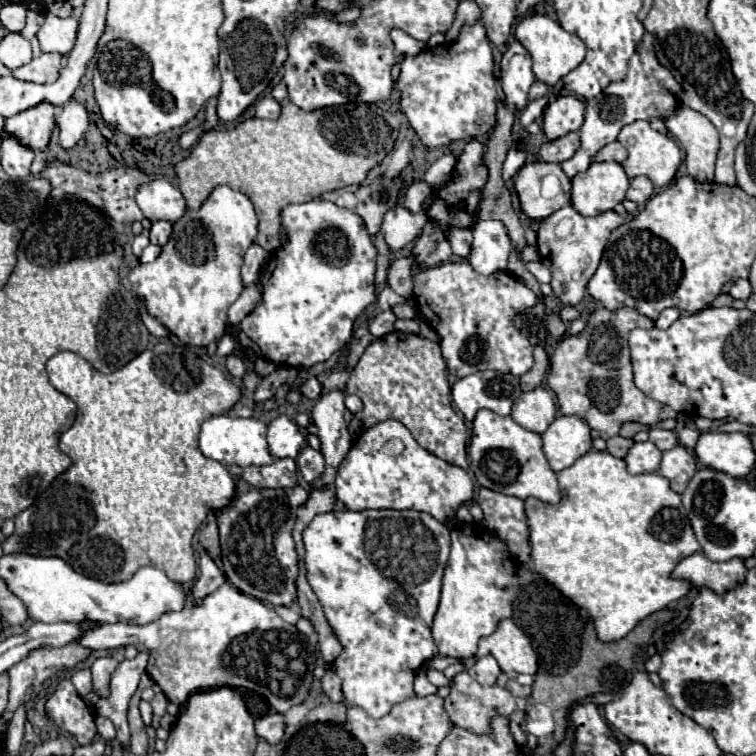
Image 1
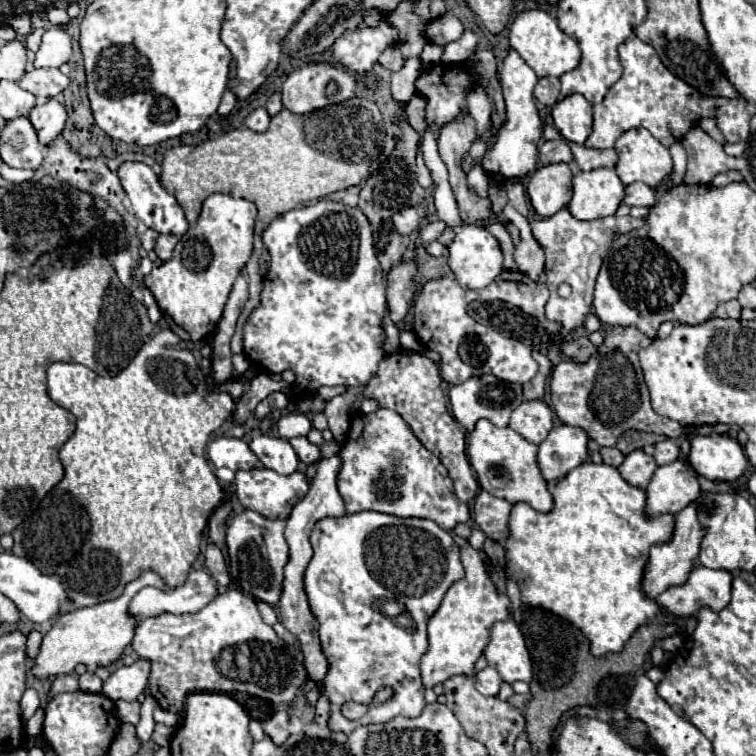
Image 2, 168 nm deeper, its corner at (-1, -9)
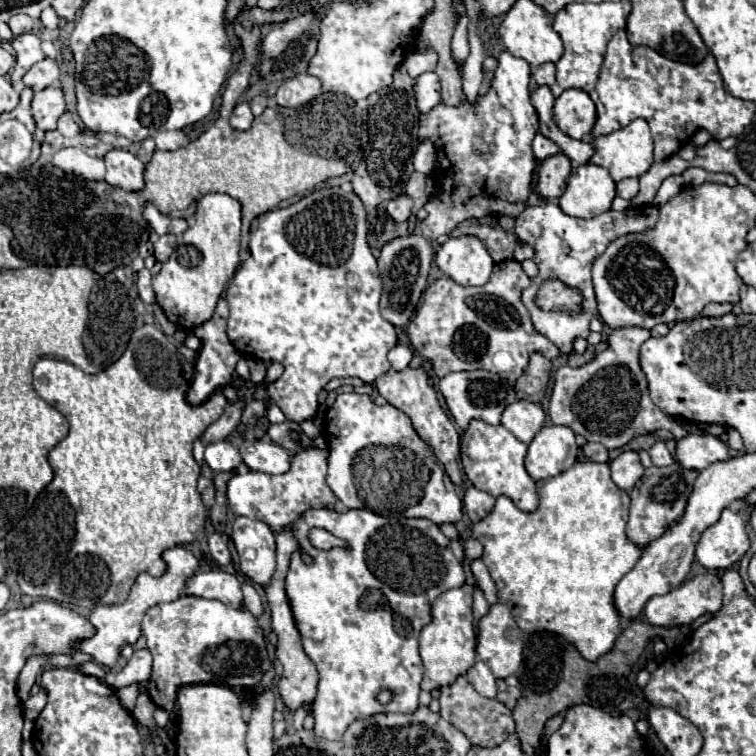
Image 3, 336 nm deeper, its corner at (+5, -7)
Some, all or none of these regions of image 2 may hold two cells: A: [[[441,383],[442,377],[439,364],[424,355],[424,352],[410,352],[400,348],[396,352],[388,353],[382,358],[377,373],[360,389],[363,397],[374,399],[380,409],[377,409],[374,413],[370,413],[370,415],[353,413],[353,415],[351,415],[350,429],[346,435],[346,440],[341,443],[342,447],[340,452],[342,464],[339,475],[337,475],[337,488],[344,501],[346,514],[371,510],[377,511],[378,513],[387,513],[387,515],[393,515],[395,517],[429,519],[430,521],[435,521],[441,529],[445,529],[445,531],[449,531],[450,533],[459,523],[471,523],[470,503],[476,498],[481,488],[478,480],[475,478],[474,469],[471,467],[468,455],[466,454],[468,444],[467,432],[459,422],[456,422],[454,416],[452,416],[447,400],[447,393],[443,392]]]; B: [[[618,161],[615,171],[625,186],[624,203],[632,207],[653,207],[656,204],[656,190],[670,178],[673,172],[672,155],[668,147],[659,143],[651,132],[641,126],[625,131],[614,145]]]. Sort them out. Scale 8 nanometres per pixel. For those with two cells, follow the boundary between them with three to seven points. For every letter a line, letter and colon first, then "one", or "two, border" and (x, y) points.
A: two, border (380, 408), (394, 410), (401, 417), (412, 434), (446, 469), (456, 496), (469, 503)
B: two, border (626, 186), (632, 182), (642, 181), (655, 190)

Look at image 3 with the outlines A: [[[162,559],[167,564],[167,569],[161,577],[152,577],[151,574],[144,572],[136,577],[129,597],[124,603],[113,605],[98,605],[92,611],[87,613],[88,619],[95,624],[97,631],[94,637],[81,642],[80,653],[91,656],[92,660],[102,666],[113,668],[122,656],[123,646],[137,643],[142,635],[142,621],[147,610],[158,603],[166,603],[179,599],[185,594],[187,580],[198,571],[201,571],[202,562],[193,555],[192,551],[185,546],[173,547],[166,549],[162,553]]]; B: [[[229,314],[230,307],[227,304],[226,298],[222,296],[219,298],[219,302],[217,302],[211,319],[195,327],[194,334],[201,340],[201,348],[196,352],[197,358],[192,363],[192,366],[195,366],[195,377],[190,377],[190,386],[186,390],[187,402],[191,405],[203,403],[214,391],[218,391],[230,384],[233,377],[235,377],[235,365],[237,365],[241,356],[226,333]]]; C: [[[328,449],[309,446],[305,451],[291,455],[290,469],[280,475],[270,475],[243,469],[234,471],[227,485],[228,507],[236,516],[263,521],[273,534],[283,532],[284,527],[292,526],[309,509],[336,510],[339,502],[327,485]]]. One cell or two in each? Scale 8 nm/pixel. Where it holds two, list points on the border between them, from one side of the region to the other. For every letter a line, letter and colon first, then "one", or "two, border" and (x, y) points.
A: one
B: one
C: one

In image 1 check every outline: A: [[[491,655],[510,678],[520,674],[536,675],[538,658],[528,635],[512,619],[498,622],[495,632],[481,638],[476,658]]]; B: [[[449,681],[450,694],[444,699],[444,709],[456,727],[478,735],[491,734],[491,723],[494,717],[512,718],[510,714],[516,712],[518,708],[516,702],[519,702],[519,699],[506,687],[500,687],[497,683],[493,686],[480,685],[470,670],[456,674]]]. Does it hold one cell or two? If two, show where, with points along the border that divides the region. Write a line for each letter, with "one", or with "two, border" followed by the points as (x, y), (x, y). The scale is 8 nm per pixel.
A: one
B: one

